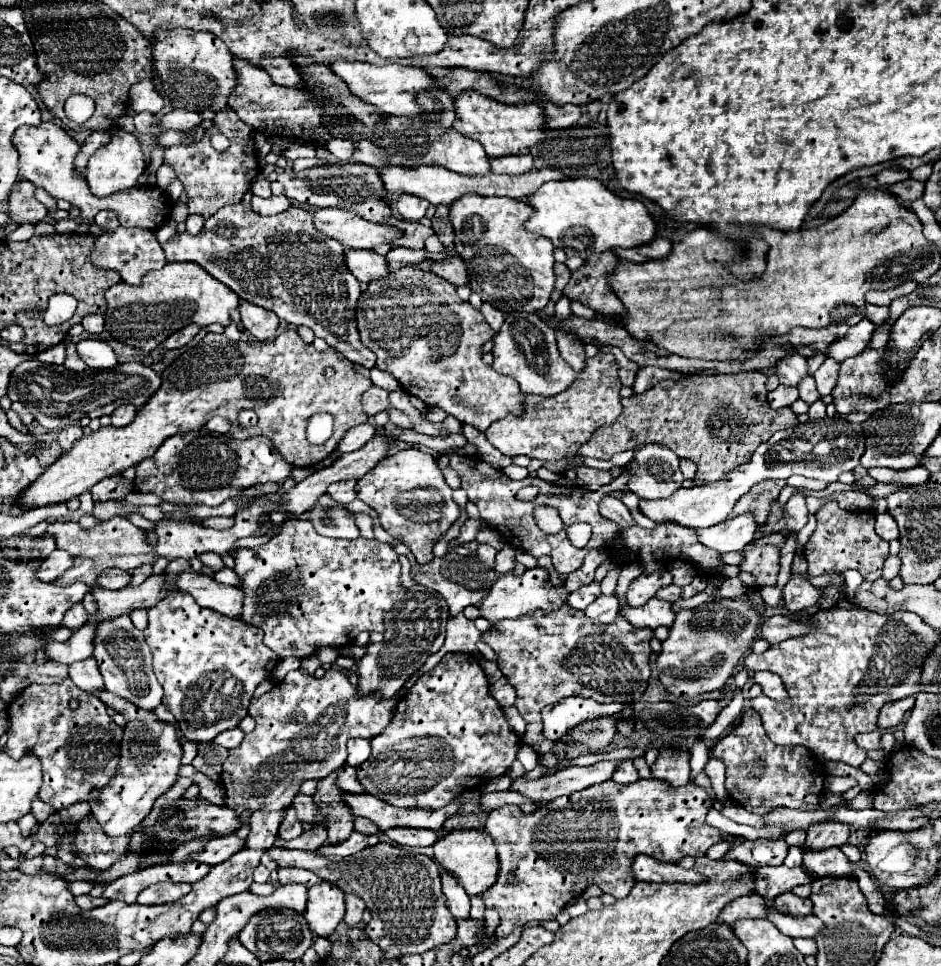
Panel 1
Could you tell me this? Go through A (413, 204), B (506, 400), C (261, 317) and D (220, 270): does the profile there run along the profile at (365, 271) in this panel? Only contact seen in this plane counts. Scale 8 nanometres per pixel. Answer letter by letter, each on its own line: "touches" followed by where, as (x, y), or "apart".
A: apart
B: touches (377, 278)
C: apart
D: touches (348, 268)

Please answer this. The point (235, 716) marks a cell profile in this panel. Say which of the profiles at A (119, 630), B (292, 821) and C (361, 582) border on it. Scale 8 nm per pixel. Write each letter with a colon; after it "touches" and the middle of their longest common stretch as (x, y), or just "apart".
A: touches (152, 666)
B: apart
C: touches (262, 636)

